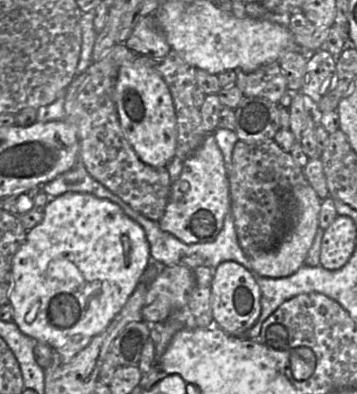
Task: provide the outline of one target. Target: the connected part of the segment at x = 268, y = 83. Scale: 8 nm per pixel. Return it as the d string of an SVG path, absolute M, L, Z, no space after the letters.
M278 61L264 64L250 73L242 71L241 68L234 70L237 74L236 85L245 96L264 97L279 103L288 90L287 78Z

